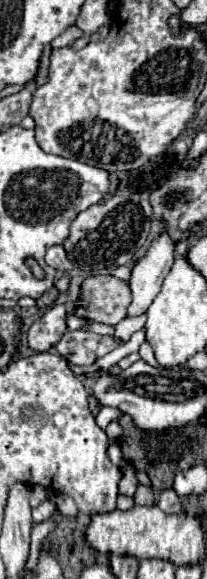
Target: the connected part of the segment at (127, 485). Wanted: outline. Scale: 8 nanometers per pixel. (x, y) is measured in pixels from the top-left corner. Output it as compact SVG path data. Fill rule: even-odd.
M126 464L126 466L122 468L122 472L124 472L124 478L122 478L122 482L118 484L118 486L120 486L120 494L124 494L124 496L134 496L136 488L138 488L138 480L136 480L134 468L132 468L130 464Z

